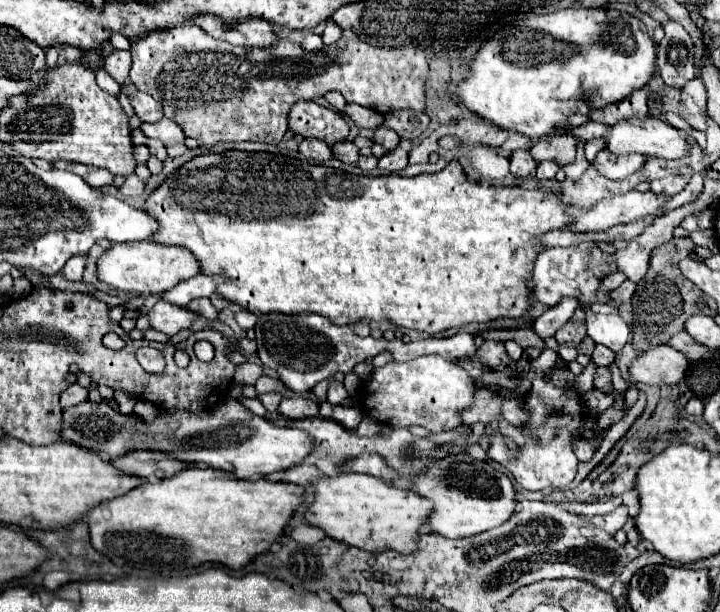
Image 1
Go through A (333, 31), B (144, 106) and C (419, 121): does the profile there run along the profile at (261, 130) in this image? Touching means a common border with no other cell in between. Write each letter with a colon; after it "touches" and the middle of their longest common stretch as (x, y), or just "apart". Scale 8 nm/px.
A: touches (337, 41)
B: touches (155, 98)
C: touches (405, 108)

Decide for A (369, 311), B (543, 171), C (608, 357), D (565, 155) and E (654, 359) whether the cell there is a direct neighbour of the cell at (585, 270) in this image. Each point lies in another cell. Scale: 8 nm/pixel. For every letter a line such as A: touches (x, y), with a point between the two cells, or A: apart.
A: touches (532, 274)
B: apart
C: apart
D: apart
E: apart

